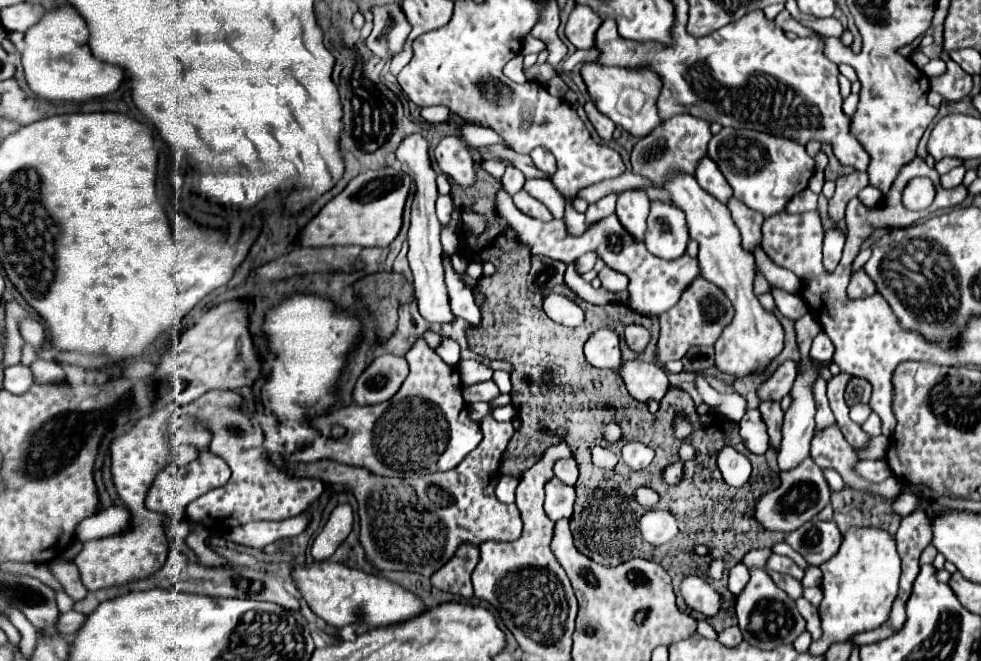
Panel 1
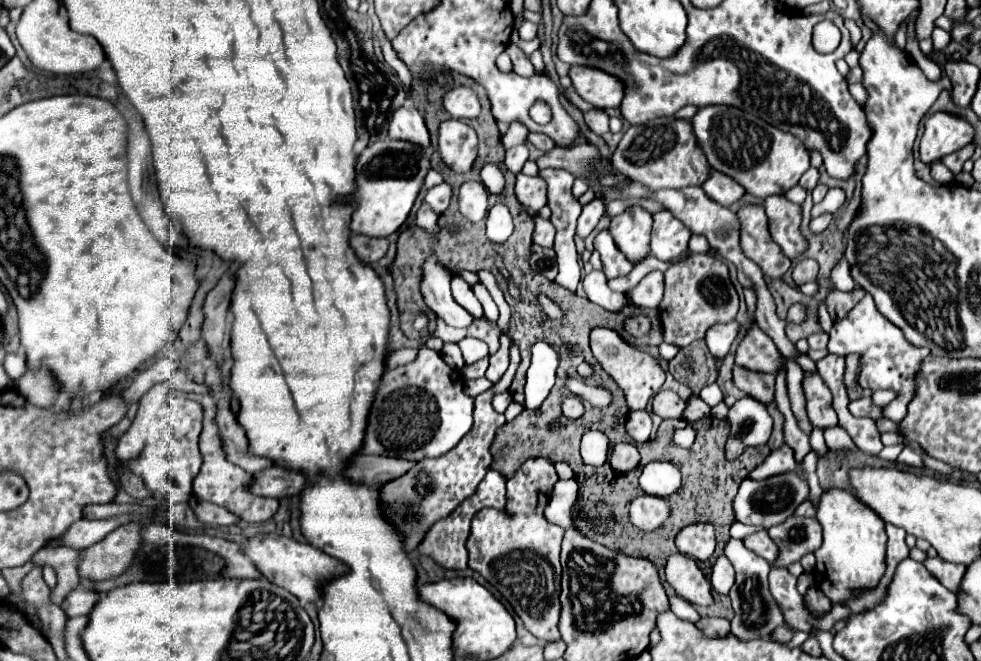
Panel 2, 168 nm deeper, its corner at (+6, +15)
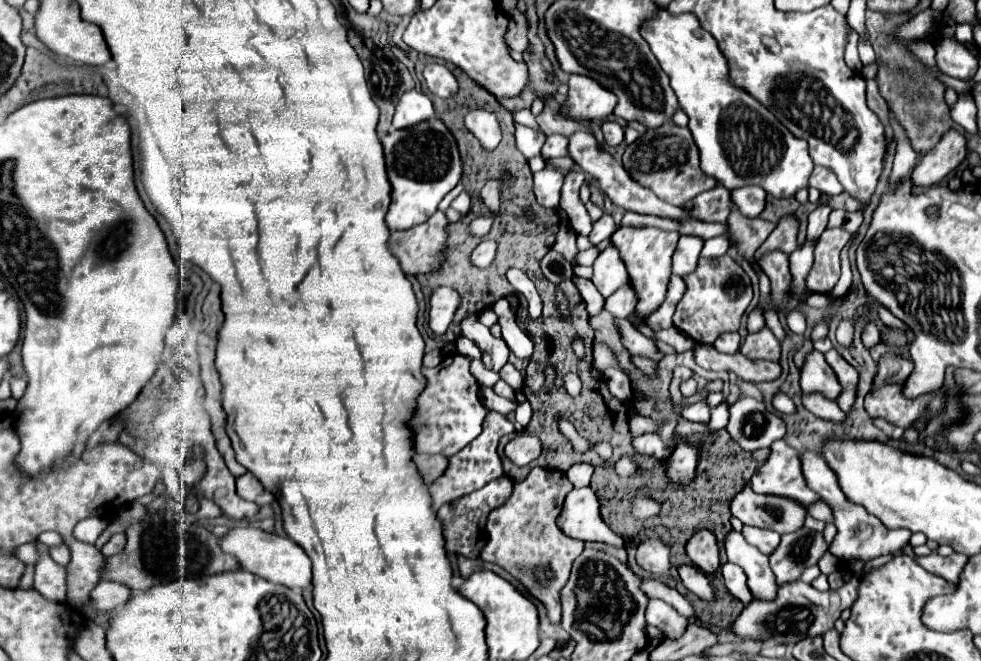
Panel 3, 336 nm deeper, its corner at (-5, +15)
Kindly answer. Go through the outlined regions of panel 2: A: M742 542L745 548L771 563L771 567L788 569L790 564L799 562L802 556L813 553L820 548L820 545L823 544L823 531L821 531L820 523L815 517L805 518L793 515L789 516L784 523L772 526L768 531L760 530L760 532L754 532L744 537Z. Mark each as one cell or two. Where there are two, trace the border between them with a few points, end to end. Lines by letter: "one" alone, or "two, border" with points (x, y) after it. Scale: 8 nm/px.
A: two, border (768, 531), (767, 534), (776, 547), (776, 556), (770, 562)

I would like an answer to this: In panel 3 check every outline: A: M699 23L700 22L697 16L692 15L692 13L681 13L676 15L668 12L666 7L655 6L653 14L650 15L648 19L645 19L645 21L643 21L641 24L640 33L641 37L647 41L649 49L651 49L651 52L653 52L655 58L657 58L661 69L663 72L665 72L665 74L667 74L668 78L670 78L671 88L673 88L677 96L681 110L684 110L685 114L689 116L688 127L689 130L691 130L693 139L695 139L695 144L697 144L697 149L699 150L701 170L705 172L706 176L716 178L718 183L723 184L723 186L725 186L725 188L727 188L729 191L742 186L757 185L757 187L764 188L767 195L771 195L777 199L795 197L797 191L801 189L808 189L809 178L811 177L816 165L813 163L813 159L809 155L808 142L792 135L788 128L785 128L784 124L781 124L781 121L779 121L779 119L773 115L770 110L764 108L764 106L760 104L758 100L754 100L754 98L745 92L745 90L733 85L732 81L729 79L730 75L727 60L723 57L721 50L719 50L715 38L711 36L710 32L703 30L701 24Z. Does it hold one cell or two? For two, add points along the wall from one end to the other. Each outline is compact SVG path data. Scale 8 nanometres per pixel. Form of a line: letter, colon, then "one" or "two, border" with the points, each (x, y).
A: one

